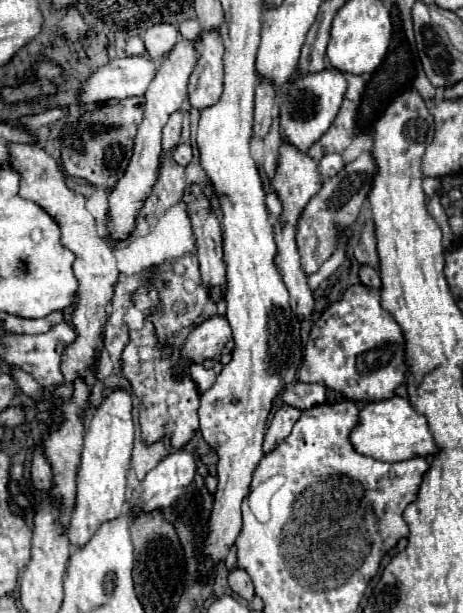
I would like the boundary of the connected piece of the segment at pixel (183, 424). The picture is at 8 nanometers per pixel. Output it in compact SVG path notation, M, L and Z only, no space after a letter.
M145 321L143 329L131 333L131 341L123 351L121 371L129 379L135 395L139 397L139 423L141 423L143 439L147 443L153 443L169 435L171 445L175 449L183 447L199 429L199 419L197 419L199 389L185 373L181 381L175 381L171 377L171 351L163 349L157 343L155 329L149 321Z

